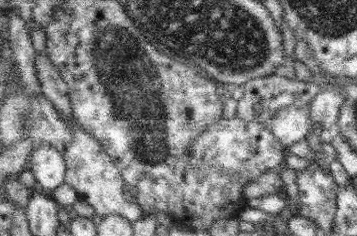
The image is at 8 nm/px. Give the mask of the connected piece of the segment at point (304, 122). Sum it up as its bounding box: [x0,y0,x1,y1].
[269,105,311,149]

